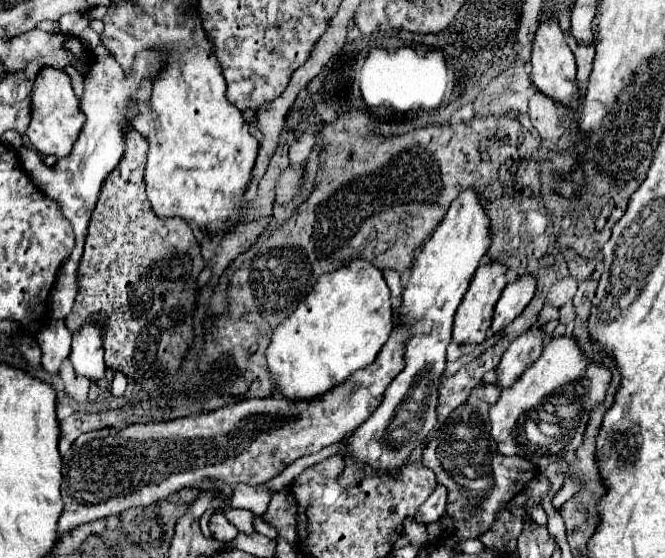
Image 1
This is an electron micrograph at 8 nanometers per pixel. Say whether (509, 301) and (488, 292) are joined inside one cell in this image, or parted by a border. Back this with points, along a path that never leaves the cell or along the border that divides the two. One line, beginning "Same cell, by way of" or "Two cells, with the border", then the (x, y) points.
Two cells, with the border (491, 328), (496, 302), (498, 301), (498, 298), (500, 297), (502, 290), (504, 290), (507, 284)

